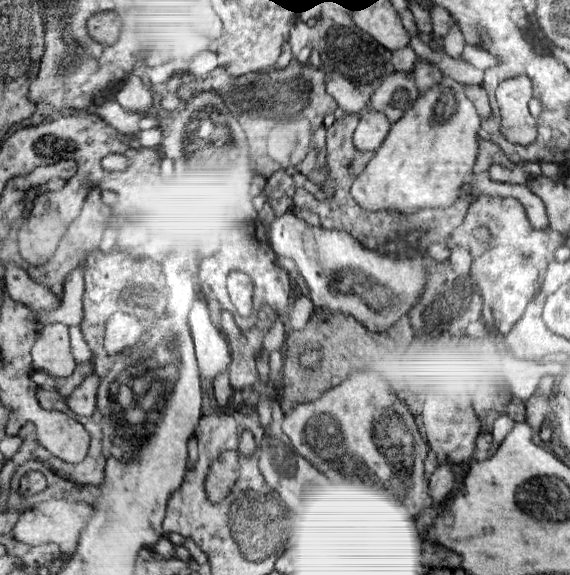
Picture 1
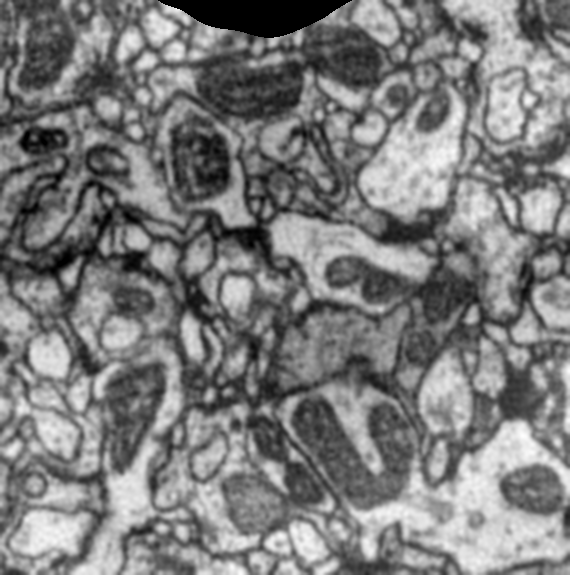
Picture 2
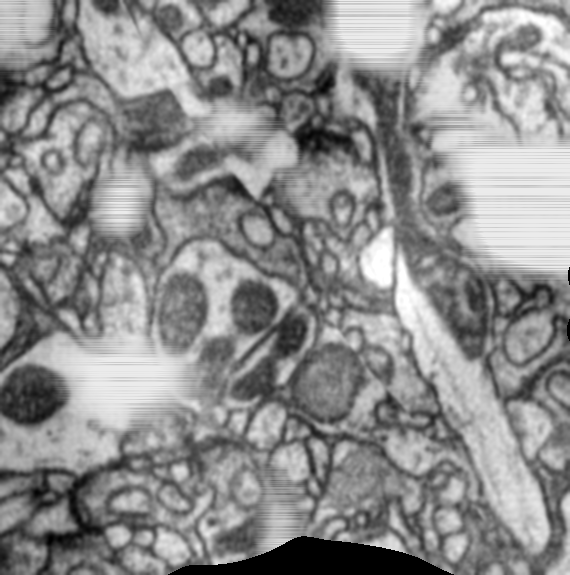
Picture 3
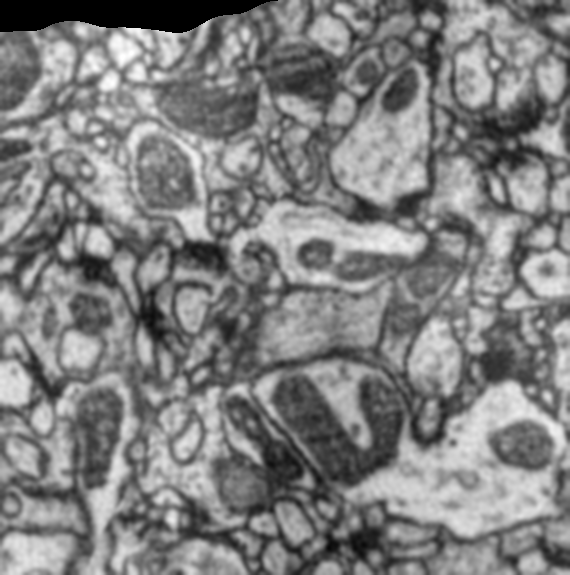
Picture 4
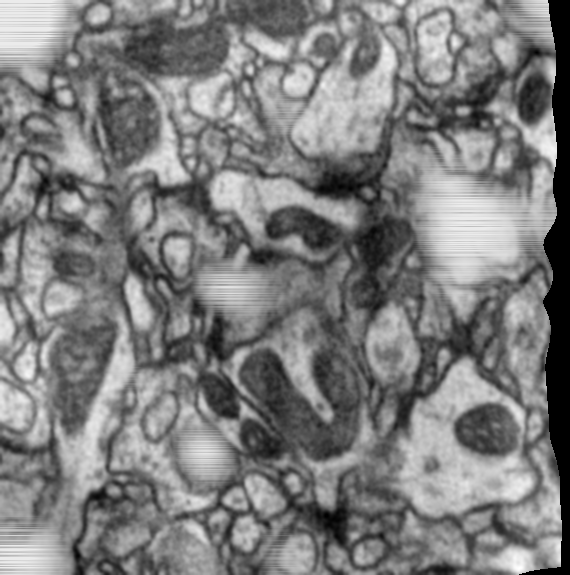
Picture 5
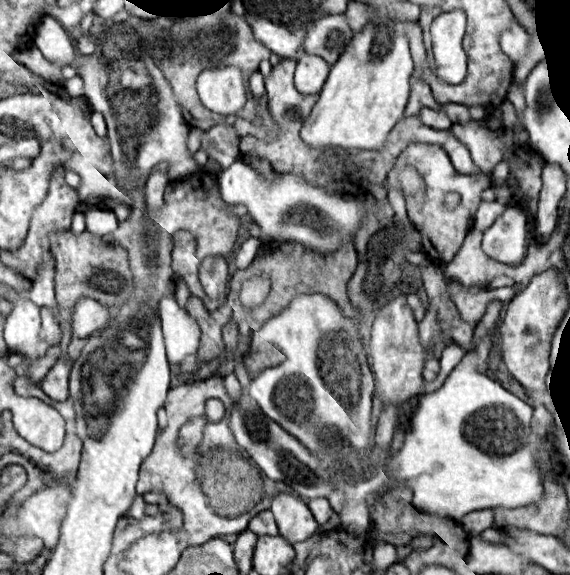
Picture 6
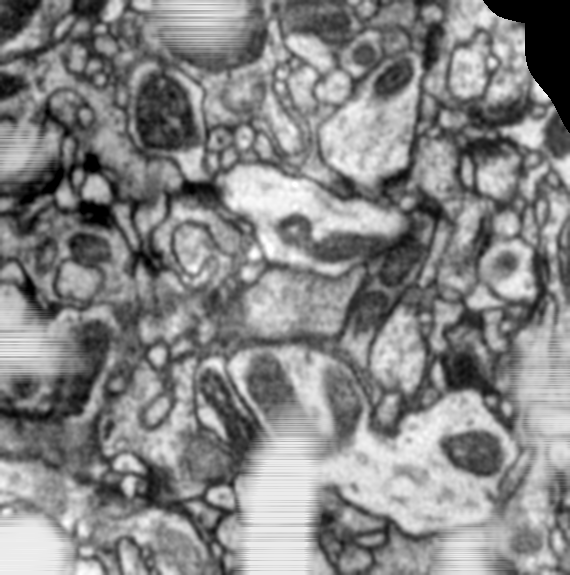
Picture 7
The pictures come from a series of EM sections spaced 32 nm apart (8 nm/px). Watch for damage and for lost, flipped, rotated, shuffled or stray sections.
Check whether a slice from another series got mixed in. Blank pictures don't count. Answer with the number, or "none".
none

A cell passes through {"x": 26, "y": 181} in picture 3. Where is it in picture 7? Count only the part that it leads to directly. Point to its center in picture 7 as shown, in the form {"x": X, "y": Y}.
{"x": 507, "y": 222}

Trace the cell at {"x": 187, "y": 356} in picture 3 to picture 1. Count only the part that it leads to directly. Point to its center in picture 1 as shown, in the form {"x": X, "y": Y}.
{"x": 359, "y": 434}

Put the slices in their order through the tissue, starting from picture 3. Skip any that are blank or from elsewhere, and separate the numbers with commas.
3, 6, 1, 5, 2, 4, 7

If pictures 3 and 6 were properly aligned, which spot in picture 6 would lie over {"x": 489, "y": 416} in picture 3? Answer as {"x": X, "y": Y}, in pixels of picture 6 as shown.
{"x": 87, "y": 500}

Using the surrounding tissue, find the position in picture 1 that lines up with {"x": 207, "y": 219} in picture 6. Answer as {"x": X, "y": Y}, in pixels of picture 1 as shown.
{"x": 260, "y": 266}

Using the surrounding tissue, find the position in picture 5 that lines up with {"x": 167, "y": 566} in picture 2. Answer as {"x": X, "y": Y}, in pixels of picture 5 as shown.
{"x": 125, "y": 529}

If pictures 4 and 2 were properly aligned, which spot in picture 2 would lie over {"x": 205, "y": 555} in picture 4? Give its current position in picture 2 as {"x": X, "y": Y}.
{"x": 215, "y": 573}

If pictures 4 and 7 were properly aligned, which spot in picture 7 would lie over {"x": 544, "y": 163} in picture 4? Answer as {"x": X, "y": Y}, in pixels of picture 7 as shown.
{"x": 518, "y": 153}

